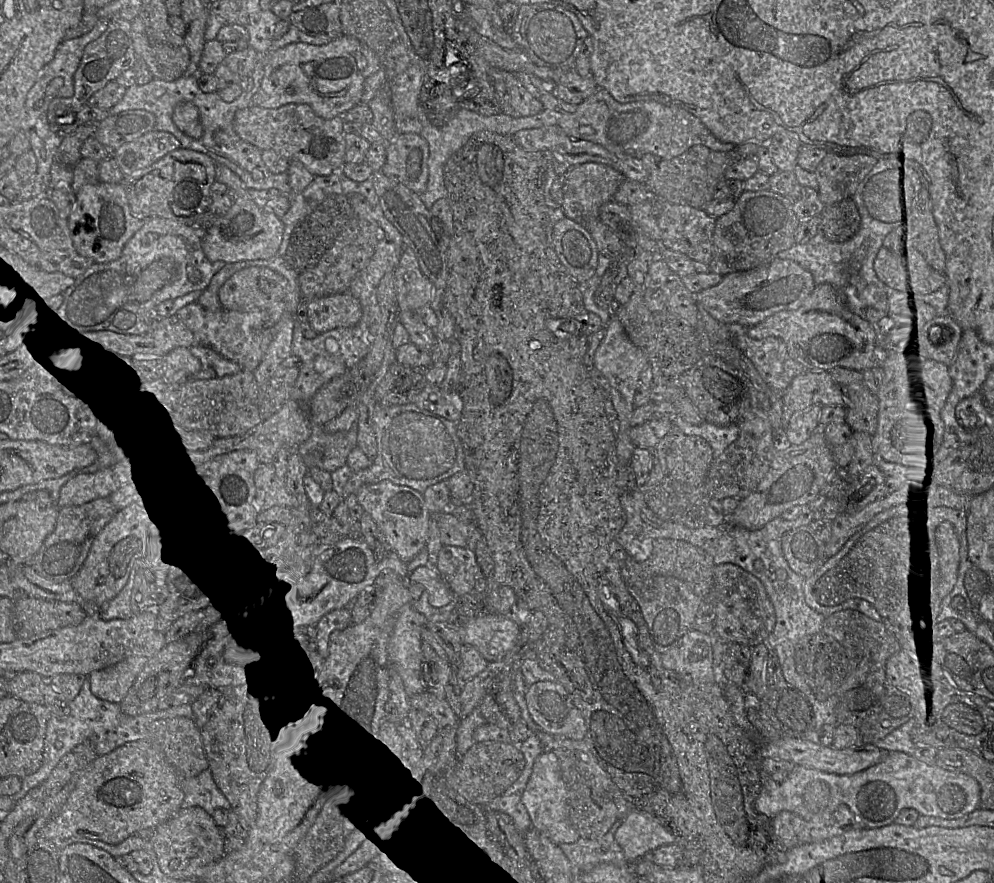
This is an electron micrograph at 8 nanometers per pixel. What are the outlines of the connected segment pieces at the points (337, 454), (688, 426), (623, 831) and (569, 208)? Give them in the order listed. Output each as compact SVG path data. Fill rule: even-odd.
M357 423L342 432L326 433L321 426L313 425L311 436L296 448L310 467L316 466L328 472L344 466L349 453L357 447Z
M676 416L673 421L673 429L676 429L689 436L704 438L714 450L714 459L725 453L725 451L740 438L738 424L719 426L704 421L702 424L694 425Z
M632 810L615 833L615 841L629 863L659 847L676 843L676 837L649 814Z
M595 162L573 166L566 175L561 208L565 217L582 222L599 218L600 207L613 201L624 175L614 168Z

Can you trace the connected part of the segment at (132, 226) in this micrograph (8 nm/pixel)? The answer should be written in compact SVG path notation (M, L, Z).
M96 182L81 187L68 218L76 251L93 263L108 263L119 258L127 241L142 227L144 219L131 213L122 184Z

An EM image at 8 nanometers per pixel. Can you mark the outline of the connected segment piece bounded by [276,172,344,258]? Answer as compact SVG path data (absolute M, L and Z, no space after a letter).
M335 172L326 176L315 176L312 183L302 193L287 195L291 207L280 218L284 225L284 233L276 256L284 258L290 235L297 224L300 224L328 195L343 193L341 172Z

